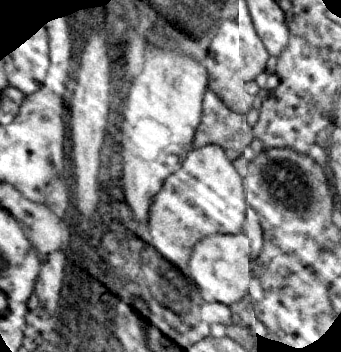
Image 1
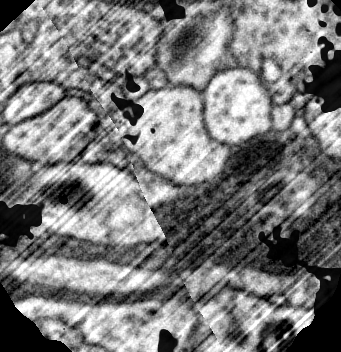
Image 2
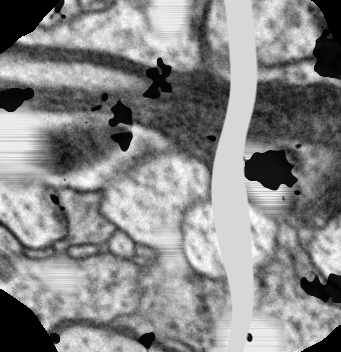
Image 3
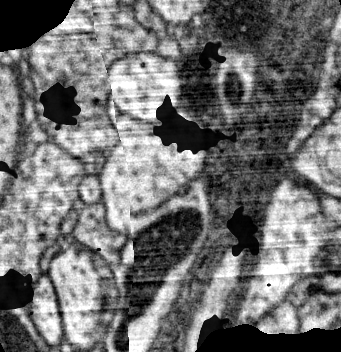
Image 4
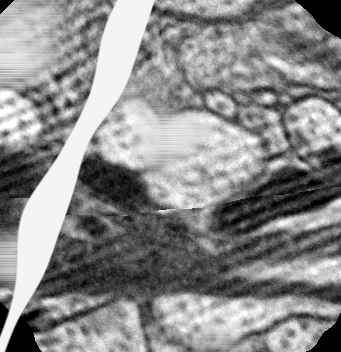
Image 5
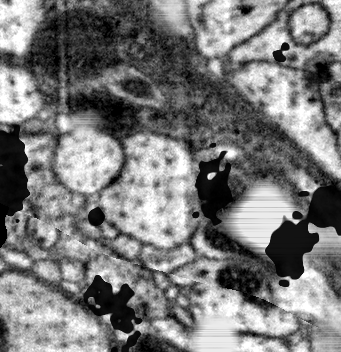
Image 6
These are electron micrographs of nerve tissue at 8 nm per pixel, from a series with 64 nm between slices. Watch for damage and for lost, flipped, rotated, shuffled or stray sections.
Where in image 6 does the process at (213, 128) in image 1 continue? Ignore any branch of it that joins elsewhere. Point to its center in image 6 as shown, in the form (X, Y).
(158, 263)

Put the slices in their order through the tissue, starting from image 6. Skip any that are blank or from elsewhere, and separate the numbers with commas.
6, 5, 4, 3, 2, 1

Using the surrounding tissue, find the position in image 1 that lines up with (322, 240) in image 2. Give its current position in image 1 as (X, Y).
(89, 349)

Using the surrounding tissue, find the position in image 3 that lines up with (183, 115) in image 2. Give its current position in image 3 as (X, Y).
(168, 224)

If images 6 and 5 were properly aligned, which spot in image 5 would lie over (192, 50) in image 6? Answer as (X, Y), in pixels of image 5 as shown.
(112, 293)

